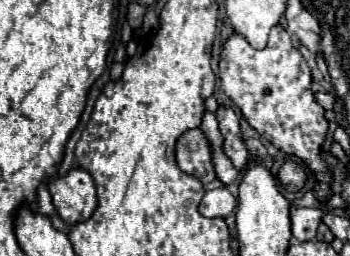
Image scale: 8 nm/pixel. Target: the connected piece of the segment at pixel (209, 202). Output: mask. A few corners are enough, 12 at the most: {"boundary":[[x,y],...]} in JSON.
{"boundary":[[226,187],[204,193],[198,211],[226,219],[236,207]]}

